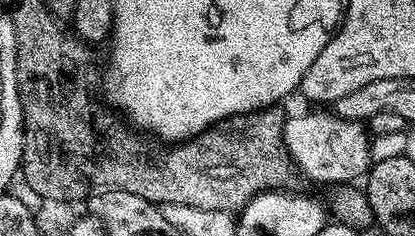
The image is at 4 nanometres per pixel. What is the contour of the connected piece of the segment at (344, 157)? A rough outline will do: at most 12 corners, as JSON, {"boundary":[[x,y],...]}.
{"boundary":[[331,111],[290,116],[296,170],[354,182],[373,157],[362,122]]}

